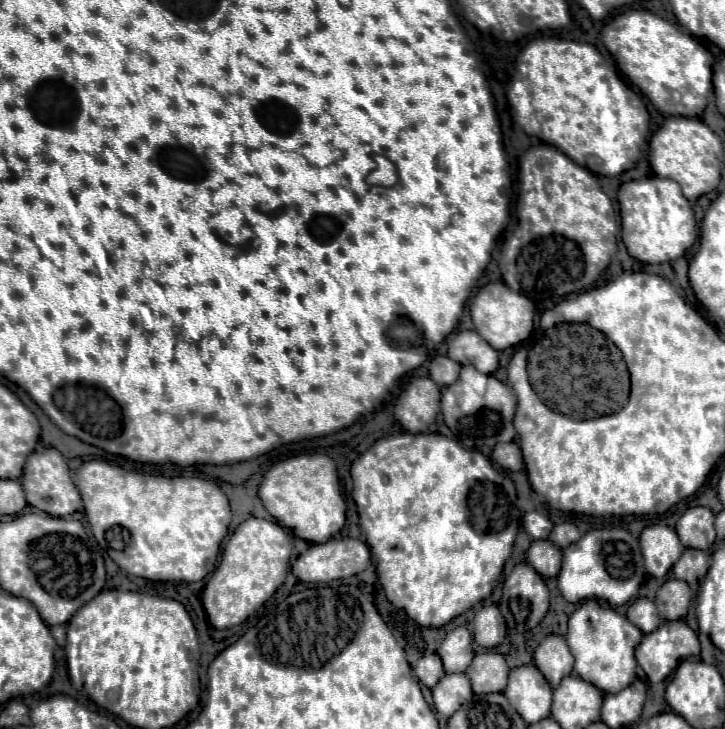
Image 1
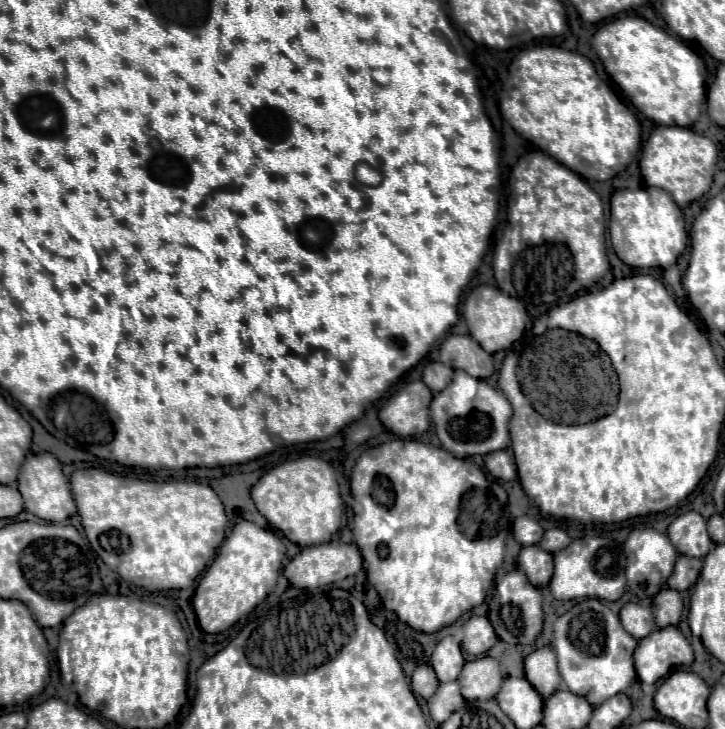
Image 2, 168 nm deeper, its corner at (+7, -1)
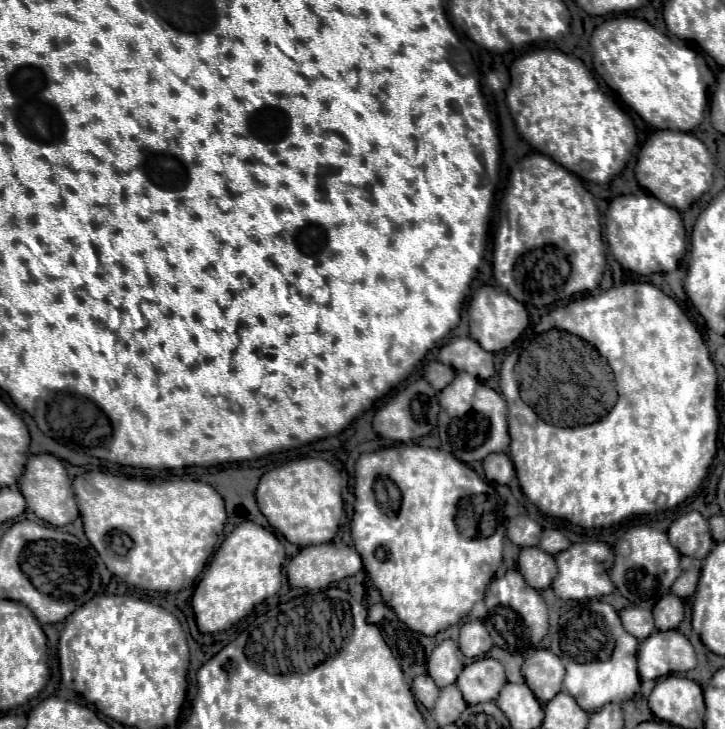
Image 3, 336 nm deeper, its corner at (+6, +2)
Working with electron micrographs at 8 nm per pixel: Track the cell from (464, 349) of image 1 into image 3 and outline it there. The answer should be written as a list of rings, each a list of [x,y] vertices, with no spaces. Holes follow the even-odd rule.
[[[453,337],[445,347],[441,347],[439,361],[455,367],[455,371],[465,371],[477,377],[479,381],[487,381],[495,373],[493,355],[483,351],[471,337]]]

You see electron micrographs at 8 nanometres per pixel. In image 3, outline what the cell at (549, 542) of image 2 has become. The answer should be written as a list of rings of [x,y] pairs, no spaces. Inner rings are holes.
[[[549,529],[549,531],[543,531],[543,539],[539,543],[539,549],[549,553],[549,555],[557,555],[557,553],[565,551],[569,545],[571,545],[569,539],[561,531]]]

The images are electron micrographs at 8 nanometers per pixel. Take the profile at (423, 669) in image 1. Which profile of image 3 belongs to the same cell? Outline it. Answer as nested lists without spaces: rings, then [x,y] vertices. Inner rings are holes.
[[[419,675],[413,681],[413,695],[425,709],[431,711],[439,697],[439,687],[435,687],[435,683],[431,683],[429,675]]]

